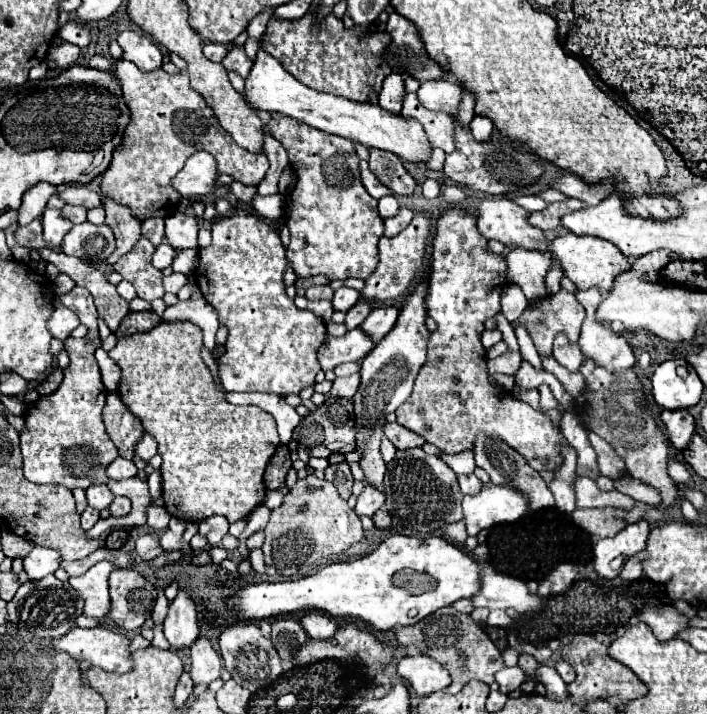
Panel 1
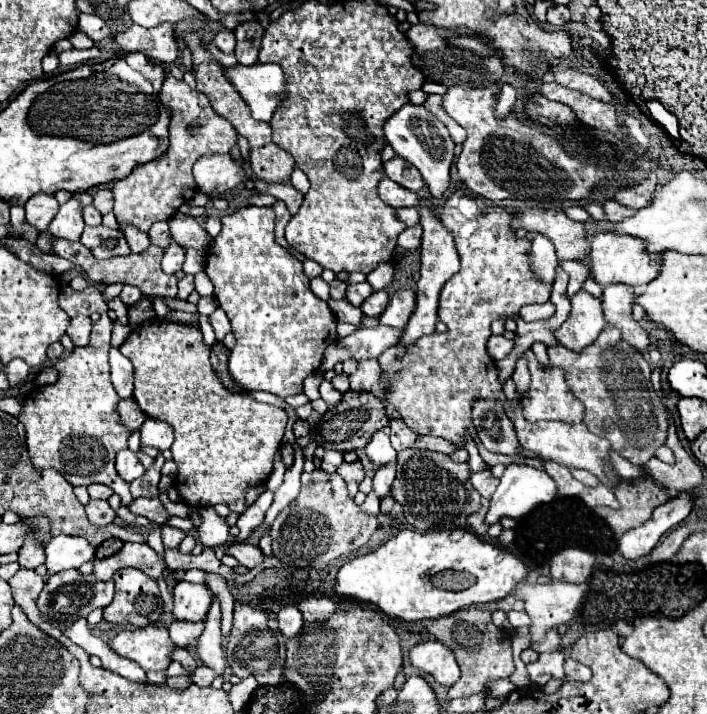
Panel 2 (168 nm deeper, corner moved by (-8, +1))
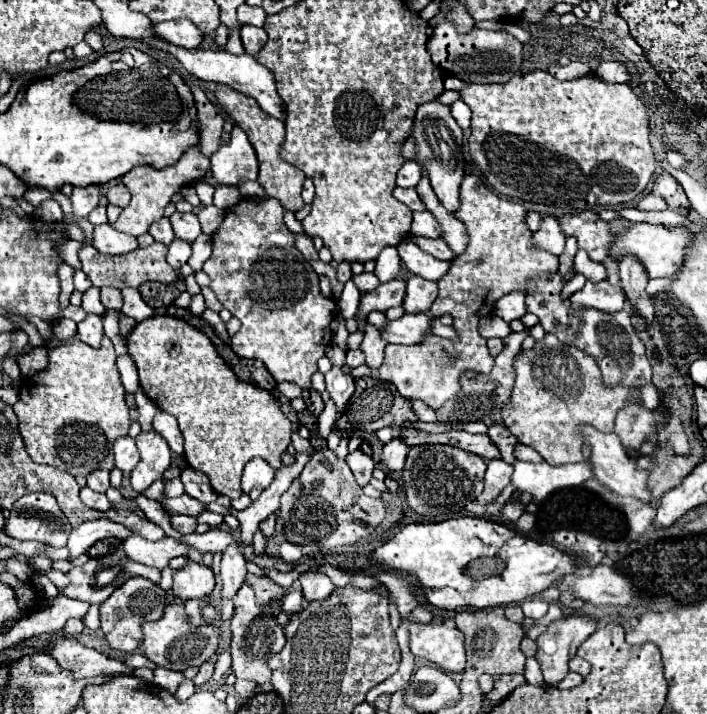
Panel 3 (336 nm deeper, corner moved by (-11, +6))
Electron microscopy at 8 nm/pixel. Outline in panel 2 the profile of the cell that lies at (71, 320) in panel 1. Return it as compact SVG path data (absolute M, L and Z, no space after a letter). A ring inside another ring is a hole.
M77 315L71 319L71 325L67 329L67 335L71 337L71 341L77 347L85 347L89 343L89 335L91 335L91 319L87 315Z

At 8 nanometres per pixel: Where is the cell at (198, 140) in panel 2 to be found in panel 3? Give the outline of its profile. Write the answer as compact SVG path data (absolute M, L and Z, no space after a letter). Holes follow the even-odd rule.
M200 144L196 146L190 146L182 158L172 164L172 166L166 166L166 168L154 168L154 166L138 166L138 168L132 168L128 174L122 176L122 182L124 186L130 190L132 194L132 200L126 208L122 208L122 214L118 216L118 220L112 224L116 230L120 232L126 232L126 234L132 234L132 236L140 236L140 234L146 234L148 228L162 220L164 218L164 210L166 206L170 204L170 198L184 186L192 184L192 182L198 182L206 176L210 168L210 158L202 154L200 150Z

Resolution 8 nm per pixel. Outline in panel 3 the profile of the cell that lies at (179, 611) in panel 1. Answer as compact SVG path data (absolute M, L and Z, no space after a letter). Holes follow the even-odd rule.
M188 562L186 568L174 572L172 592L180 600L200 600L214 590L214 572L208 566Z

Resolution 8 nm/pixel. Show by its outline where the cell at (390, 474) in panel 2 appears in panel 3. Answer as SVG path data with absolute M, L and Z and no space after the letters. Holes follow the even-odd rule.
M392 440L384 446L384 454L382 454L382 462L386 466L386 472L398 472L404 466L404 456L408 454L408 446L402 440Z

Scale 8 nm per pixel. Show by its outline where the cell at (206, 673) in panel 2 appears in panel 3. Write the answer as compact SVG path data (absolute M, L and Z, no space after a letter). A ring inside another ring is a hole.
M208 660L208 662L204 662L204 664L200 666L200 672L198 672L196 678L194 678L196 688L202 688L206 682L210 682L210 680L212 680L212 674L214 674L214 662Z

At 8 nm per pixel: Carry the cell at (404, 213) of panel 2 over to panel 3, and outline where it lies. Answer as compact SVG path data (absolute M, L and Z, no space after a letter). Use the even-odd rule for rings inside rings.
M422 210L422 212L414 212L410 234L412 236L440 236L440 228L436 224L436 218L428 210Z

